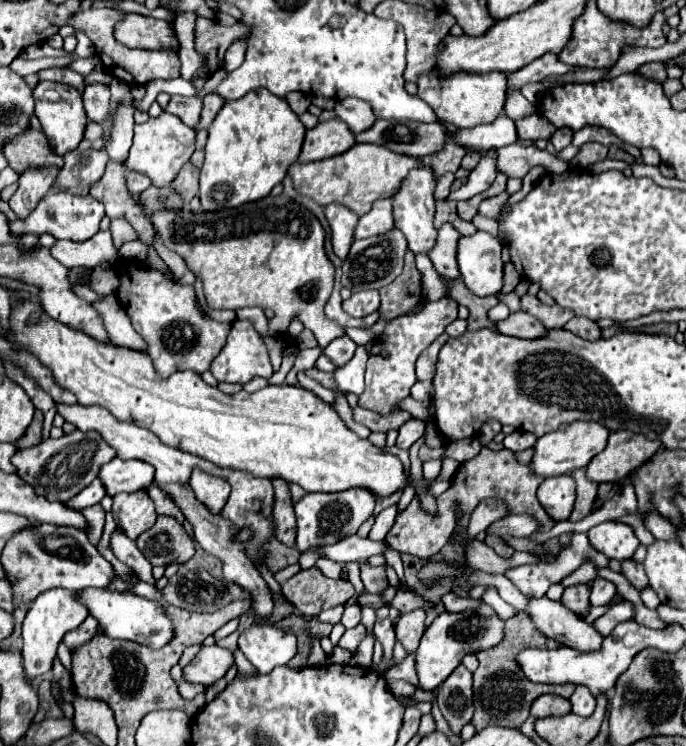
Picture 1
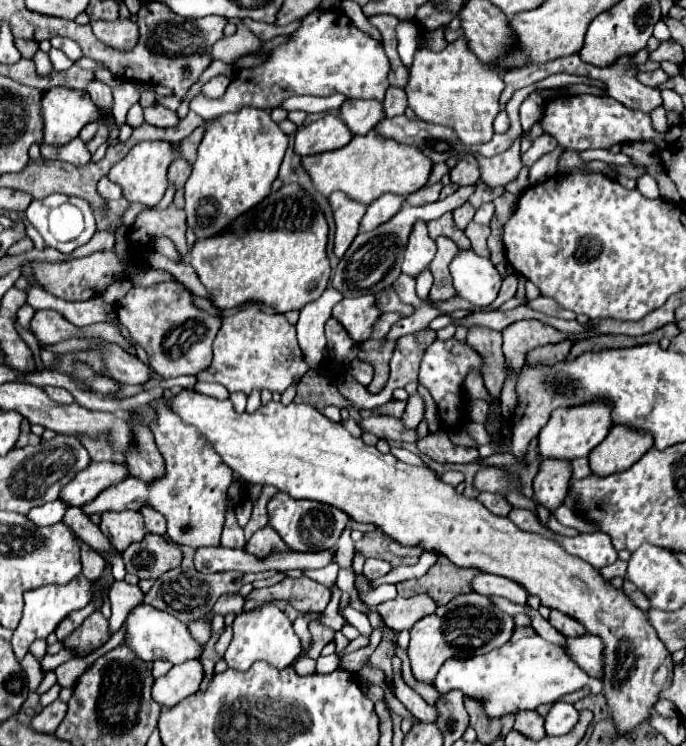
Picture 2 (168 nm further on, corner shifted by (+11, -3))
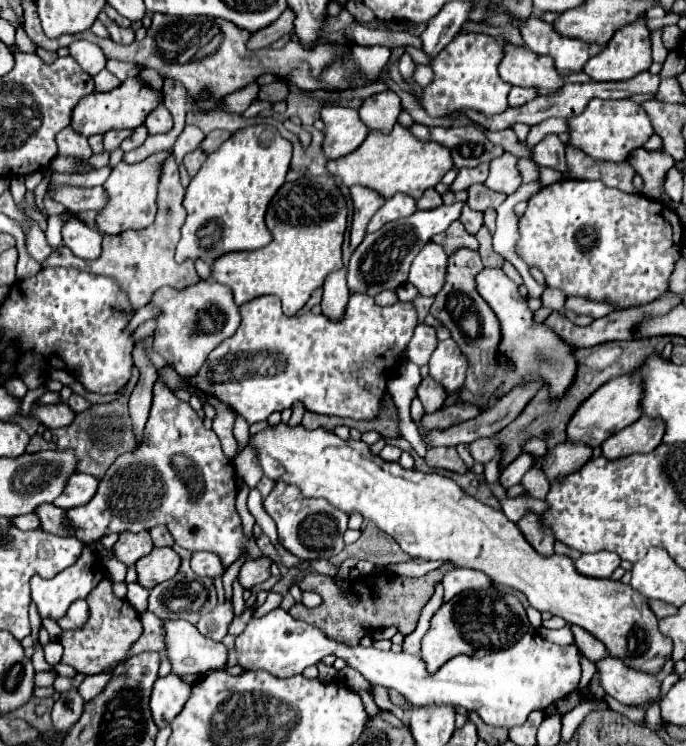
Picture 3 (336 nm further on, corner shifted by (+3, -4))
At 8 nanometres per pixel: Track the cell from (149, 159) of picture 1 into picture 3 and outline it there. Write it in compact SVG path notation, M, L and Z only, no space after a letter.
M160 150L152 156L148 156L142 162L136 164L128 164L128 162L120 162L114 166L110 178L104 182L104 188L110 194L110 200L106 204L106 208L98 214L98 224L100 230L106 234L120 234L128 228L146 228L148 224L154 222L156 210L158 210L158 184L160 184L160 172L164 162L168 160L168 150Z

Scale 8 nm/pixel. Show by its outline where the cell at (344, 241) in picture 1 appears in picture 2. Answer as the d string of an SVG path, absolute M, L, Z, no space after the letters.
M334 191L330 195L330 205L334 209L334 221L336 221L334 253L336 257L342 257L344 251L350 247L352 239L358 235L358 225L364 217L366 205L348 199L348 195L342 195L342 191Z

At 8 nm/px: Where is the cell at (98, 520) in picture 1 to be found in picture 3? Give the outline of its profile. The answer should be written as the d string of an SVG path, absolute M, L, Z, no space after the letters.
M104 576L100 584L92 590L92 596L88 596L88 606L90 606L88 624L76 632L62 632L60 644L64 646L62 664L68 664L76 668L76 672L92 676L100 674L108 666L114 666L126 658L128 648L142 634L142 624L140 624L140 614L132 608L132 604L112 594L112 580L108 576Z

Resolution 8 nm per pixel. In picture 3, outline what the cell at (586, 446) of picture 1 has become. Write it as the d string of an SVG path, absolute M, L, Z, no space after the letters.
M618 376L612 378L608 384L600 386L590 398L586 398L578 410L572 414L568 426L566 426L566 438L570 442L584 442L590 448L600 446L606 438L616 434L618 430L630 426L640 418L640 396L642 396L642 386L638 378L628 378L628 376Z

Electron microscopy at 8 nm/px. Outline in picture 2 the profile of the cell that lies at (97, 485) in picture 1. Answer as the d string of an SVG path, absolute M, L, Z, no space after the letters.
M60 499L52 501L52 503L46 503L46 505L40 505L40 507L34 507L26 517L36 523L38 527L44 527L44 525L54 525L54 523L60 523L62 517L64 517L64 511L68 509L66 503L62 503Z

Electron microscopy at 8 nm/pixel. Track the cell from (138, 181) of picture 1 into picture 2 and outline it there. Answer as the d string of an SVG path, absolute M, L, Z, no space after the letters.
M106 177L100 179L100 183L96 185L96 189L98 189L100 197L106 199L106 201L112 201L112 199L120 199L122 197L122 189L116 183L110 183Z

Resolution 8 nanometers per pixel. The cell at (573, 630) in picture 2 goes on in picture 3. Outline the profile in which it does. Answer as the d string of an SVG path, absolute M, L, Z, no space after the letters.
M570 626L570 630L574 634L574 644L578 646L580 654L588 656L588 660L592 660L592 662L596 662L596 660L600 660L600 656L604 656L604 652L606 652L604 644L600 640L596 640L588 630L584 630L580 626Z

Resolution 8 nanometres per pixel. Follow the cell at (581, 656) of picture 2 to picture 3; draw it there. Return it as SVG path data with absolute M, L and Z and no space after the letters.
M606 654L602 660L598 660L596 672L600 674L600 686L606 690L606 694L620 704L642 704L658 698L660 694L660 680L656 676L636 672L624 666L624 662L616 656Z

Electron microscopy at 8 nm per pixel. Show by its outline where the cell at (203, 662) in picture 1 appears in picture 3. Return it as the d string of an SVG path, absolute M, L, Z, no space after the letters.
M170 672L168 676L158 678L150 698L152 716L158 728L168 726L180 714L190 696L192 696L192 684L182 680L178 674Z

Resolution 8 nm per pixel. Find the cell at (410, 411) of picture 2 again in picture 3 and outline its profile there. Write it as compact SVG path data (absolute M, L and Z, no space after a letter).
M430 376L424 378L418 386L418 398L424 404L426 414L432 414L432 412L440 410L446 396L448 396L448 392L444 392L444 388L440 388L440 384L436 384Z

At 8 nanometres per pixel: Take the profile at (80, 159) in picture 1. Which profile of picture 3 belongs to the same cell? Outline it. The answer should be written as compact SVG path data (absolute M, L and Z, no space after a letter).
M70 126L56 136L56 144L58 144L58 156L72 156L80 160L88 160L92 156L92 148L88 146L88 140L76 134Z

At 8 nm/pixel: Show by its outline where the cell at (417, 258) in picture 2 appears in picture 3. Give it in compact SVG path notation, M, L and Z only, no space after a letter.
M426 242L410 266L410 282L422 296L434 296L444 286L446 252L436 242Z

